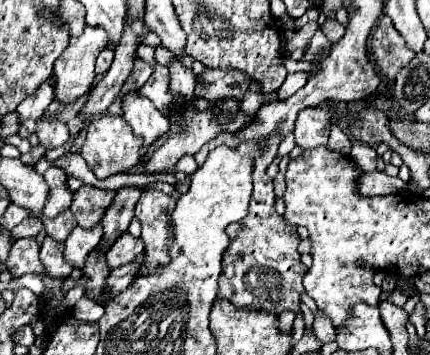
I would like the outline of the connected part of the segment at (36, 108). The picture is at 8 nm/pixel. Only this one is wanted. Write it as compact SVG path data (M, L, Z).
M51 79L45 81L31 97L27 97L19 107L17 107L17 115L19 115L19 125L23 125L27 119L39 119L43 115L43 111L47 109L47 105L53 101L53 85Z

